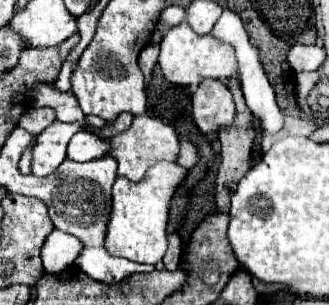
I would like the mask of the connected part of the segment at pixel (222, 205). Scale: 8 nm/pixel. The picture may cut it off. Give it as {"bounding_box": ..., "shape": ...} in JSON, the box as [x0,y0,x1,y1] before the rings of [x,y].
{"bounding_box":[214,78,254,212],"shape":[[[230,78],[228,82],[228,88],[232,90],[234,94],[234,102],[236,102],[236,120],[230,128],[222,128],[218,132],[220,136],[220,144],[222,144],[222,154],[220,154],[220,168],[218,168],[218,176],[216,176],[216,192],[214,192],[214,198],[216,198],[216,210],[218,212],[228,212],[230,210],[230,196],[234,194],[238,182],[244,178],[244,174],[250,170],[250,148],[252,148],[252,142],[254,142],[254,130],[252,130],[252,114],[244,102],[244,96],[242,96],[242,90],[240,90],[240,84]]]}

